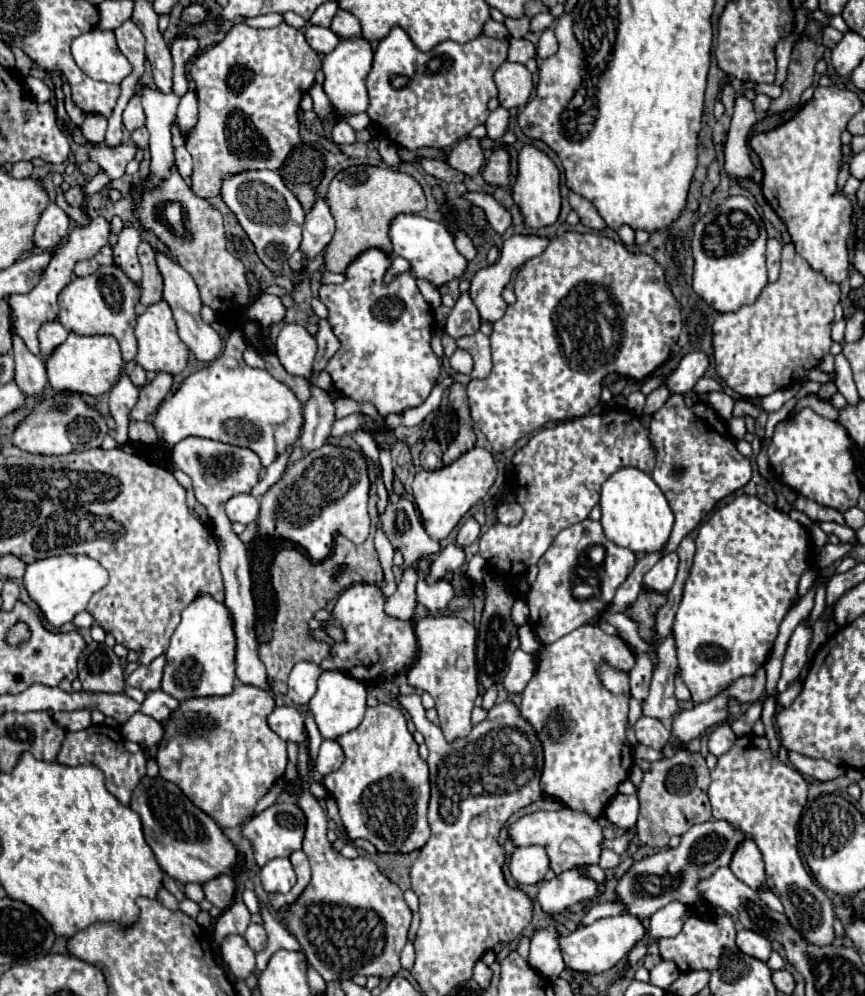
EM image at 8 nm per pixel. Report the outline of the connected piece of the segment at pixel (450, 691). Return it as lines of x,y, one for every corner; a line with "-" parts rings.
425,617
415,623
415,635
419,643
419,657
407,671
407,681
415,689
427,691
435,699
439,713
439,727
447,741
465,737
471,731
471,709
479,695
475,641
477,631
461,617

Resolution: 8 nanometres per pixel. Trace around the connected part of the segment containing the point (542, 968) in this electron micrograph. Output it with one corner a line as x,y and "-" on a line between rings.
555,925
537,929
531,939
531,953
529,963
535,971
539,971
547,979
555,979
565,971
565,963
559,951
559,937

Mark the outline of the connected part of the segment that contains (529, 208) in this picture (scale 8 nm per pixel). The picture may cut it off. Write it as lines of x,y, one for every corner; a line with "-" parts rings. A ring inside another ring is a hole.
525,145
519,151
519,171
517,171
517,179
511,191
513,201
517,203
517,207
521,209
521,217
525,227
529,229
541,229
547,225
553,225
559,219
559,209
561,209
561,195
559,195
559,171
555,167
555,163
541,153
539,149

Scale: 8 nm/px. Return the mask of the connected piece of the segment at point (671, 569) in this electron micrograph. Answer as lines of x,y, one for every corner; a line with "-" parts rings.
677,553
663,555
663,557
659,559
659,563
645,575
643,587
645,587
647,591
669,593
669,589
673,587
675,575
677,575
677,565
679,565

